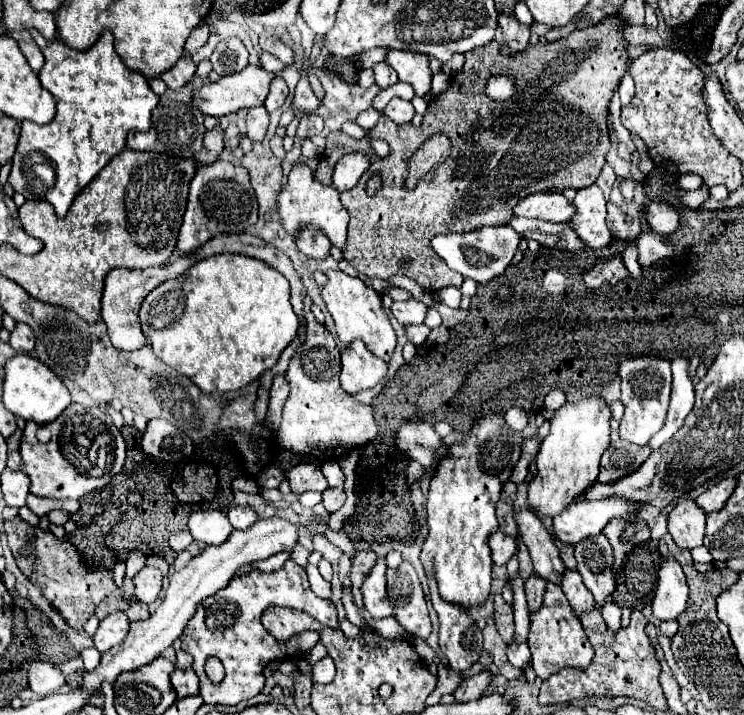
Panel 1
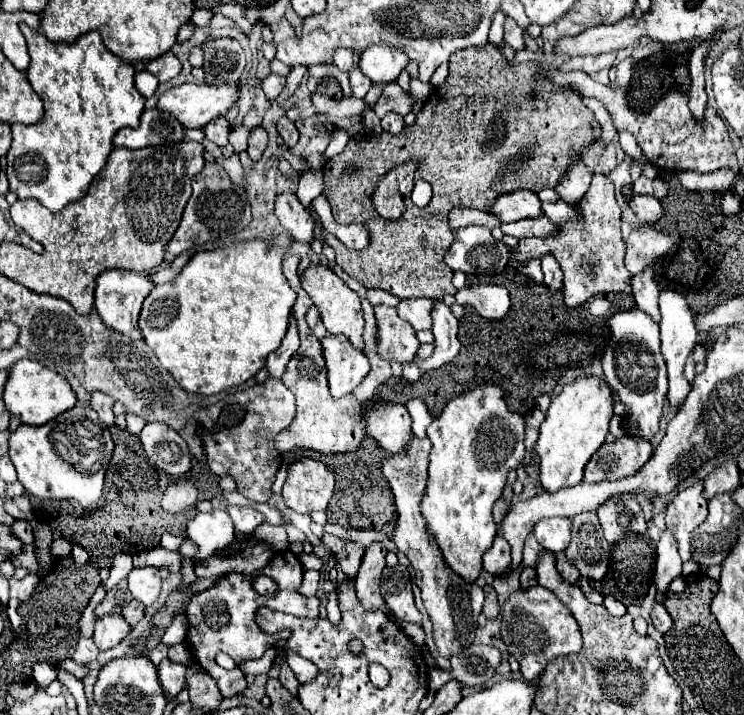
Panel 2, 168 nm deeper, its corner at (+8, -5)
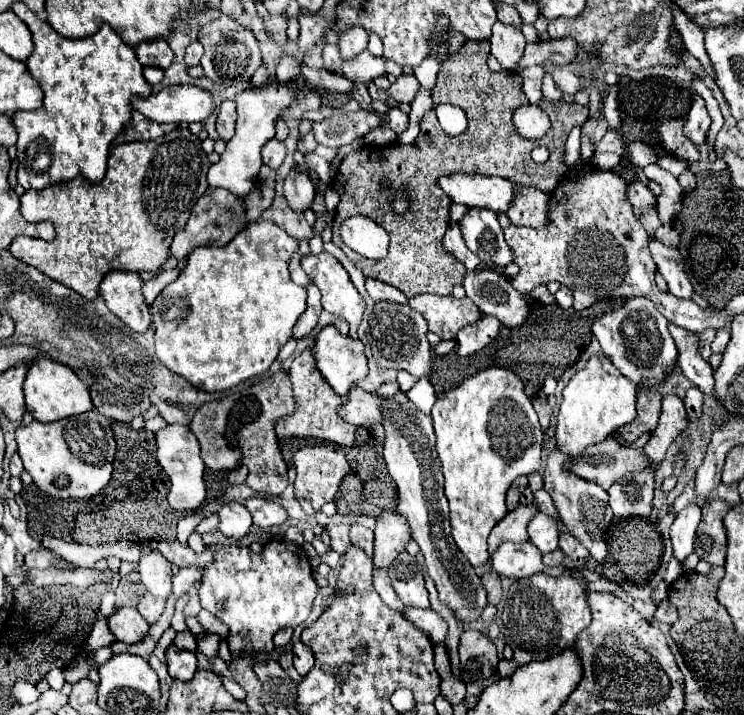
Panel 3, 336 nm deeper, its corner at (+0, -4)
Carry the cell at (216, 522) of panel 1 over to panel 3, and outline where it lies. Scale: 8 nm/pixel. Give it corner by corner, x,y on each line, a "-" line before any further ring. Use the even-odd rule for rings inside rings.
230,502
220,508
220,532
228,538
240,540
250,532
252,526
252,516
248,508
240,502

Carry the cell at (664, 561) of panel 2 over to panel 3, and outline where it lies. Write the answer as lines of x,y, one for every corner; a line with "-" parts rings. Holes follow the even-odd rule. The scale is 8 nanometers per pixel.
692,502
676,516
676,520
670,528
670,540
674,546
674,556
680,562
684,562
684,558
692,552
694,534
696,534
696,528
700,524
700,516
702,516
702,508

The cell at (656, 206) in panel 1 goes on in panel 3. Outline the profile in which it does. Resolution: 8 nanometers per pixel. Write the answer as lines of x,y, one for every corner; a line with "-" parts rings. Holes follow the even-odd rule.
636,180
636,182
630,182
630,184
628,184
626,198
628,198
628,202
630,202
634,208
650,210
650,208
654,208
654,206
656,206
656,196
654,196
654,194
652,194
652,190
650,190
644,182
640,182
640,180

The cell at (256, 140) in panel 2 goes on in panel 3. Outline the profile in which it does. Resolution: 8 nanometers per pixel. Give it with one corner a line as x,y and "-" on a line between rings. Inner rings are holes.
276,138
268,140
268,142
264,144
264,148
262,148
262,162
264,162
266,166
274,168
274,170
280,168
280,164
284,162
284,156
286,156
286,148
284,148
284,144
282,144
280,140
276,140

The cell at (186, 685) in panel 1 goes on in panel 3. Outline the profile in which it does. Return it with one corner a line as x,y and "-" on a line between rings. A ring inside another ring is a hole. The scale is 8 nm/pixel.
170,646
166,650
166,660
168,660
168,672
172,678
178,680
192,680
194,672
196,672
196,652
186,652
186,650
178,650
176,646

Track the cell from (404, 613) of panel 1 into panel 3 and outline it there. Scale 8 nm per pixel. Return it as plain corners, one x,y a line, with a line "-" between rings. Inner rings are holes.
402,552
388,566
388,572
390,572
392,588
396,590
398,598
404,602
404,606
430,608
428,590
424,586
424,578
422,578
422,568
418,566
414,556
410,556
408,552

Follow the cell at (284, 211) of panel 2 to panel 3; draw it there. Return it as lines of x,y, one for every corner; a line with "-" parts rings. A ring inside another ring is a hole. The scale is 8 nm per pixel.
290,170
284,180
284,196
290,208
302,214
314,200
314,184
304,170

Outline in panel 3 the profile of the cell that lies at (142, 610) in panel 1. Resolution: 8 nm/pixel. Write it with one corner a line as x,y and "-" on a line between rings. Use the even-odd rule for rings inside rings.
144,594
144,598
142,598
140,604
138,604
138,610
140,610
140,614
146,618
146,622
152,624
152,622
156,622
156,620
160,618
160,614
164,612
164,600
160,600
160,598
152,596
152,594

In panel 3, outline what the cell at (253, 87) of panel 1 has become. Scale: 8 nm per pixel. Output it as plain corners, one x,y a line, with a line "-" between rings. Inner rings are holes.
166,86
148,98
134,96
132,110
152,122
204,122
214,106
210,92
198,86

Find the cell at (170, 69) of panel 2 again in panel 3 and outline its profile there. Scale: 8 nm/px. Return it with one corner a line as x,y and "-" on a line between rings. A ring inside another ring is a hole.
148,40
148,44
138,44
134,52
142,66
158,66
158,68
168,68
174,56
166,40

